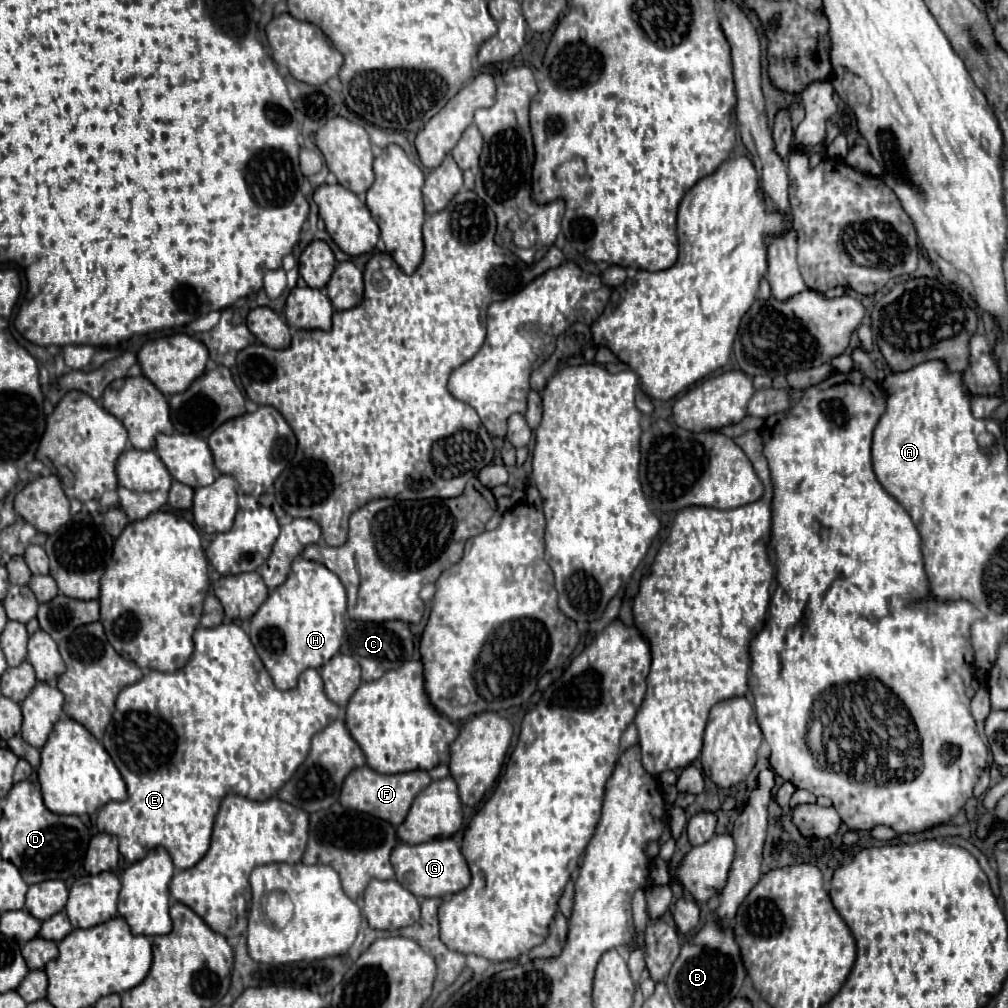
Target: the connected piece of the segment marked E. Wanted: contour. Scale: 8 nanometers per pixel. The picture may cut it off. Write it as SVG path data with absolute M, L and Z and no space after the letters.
M221 624L217 628L197 628L195 634L193 634L193 642L195 642L195 650L193 650L189 662L185 664L185 668L181 668L181 670L177 670L173 674L163 674L163 672L157 672L157 670L151 670L139 682L135 682L135 684L123 688L119 692L117 704L115 704L115 714L113 714L109 726L107 726L105 736L103 736L103 746L109 752L109 756L113 758L115 766L119 768L119 772L121 772L125 784L127 784L129 798L123 800L123 802L109 802L109 804L105 804L99 810L99 814L97 814L97 828L99 828L99 832L113 834L113 836L119 838L119 852L123 854L123 858L127 862L137 862L137 860L141 860L147 854L149 848L163 846L169 852L169 856L173 858L173 864L179 870L195 866L203 858L207 848L209 848L213 820L215 820L215 814L219 810L221 800L227 794L231 794L231 792L233 794L241 794L241 796L245 796L249 800L267 800L267 798L275 796L279 792L279 788L295 774L295 770L307 758L309 748L311 748L311 738L339 716L339 706L333 704L325 696L325 692L323 692L323 680L321 680L319 672L313 670L313 668L305 670L299 676L299 684L297 684L295 690L287 690L287 692L277 690L273 680L271 680L271 676L267 674L261 658L257 656L249 636L237 624Z

